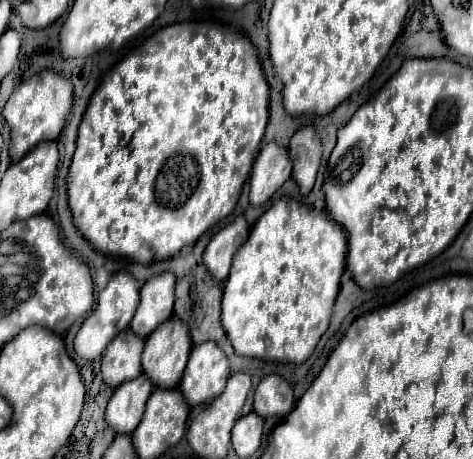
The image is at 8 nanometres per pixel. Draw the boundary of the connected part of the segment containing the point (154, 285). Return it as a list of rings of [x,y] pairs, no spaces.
[[[171,271],[151,277],[141,289],[141,303],[131,321],[131,331],[147,337],[159,323],[169,319],[173,315],[173,291],[175,275]]]

